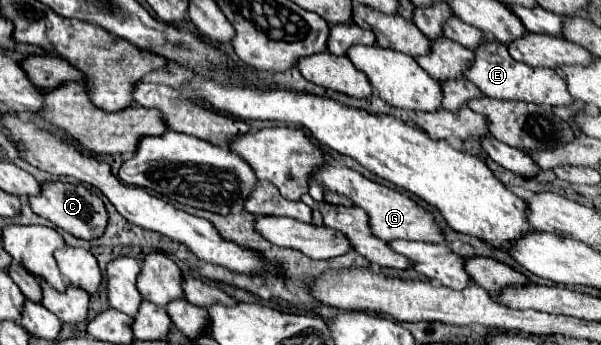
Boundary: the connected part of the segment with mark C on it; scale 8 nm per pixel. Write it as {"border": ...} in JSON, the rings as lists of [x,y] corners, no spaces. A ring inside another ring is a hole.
{"border":[[[45,183],[41,185],[43,193],[39,197],[29,197],[31,209],[41,215],[43,219],[51,221],[59,229],[79,237],[79,239],[97,239],[105,231],[107,225],[107,209],[99,197],[95,197],[89,189],[83,185],[71,185],[71,183]]]}

